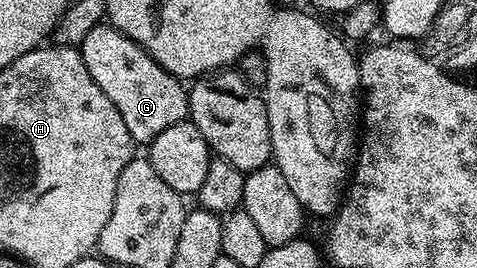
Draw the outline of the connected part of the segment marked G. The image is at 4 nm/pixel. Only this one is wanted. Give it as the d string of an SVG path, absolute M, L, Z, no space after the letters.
M99 25L91 29L78 50L98 89L102 89L102 93L114 101L114 109L122 113L122 121L126 121L126 129L130 129L133 144L150 145L158 133L189 118L185 84L166 73L166 69L162 69L162 65L158 65L158 61L154 61L146 49L139 47L115 27Z

